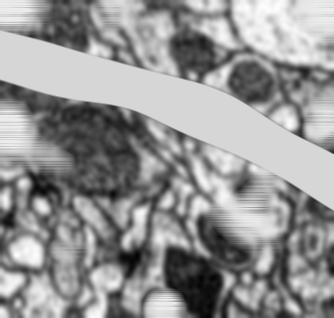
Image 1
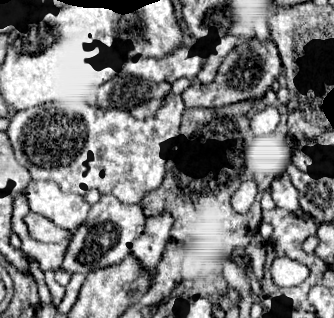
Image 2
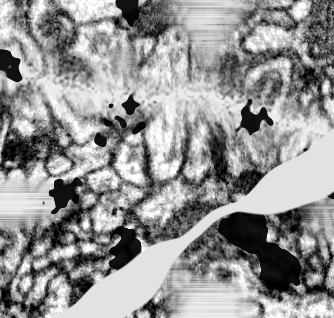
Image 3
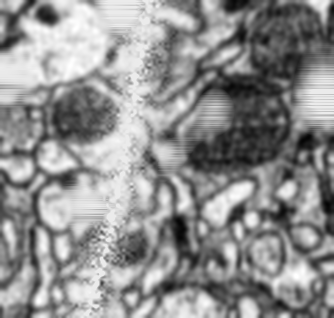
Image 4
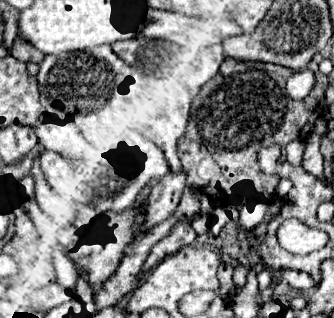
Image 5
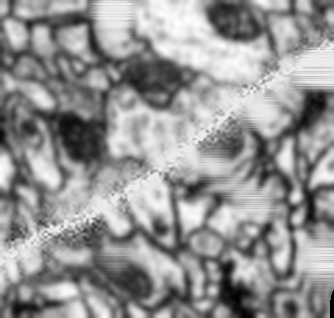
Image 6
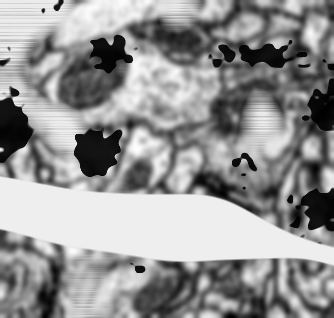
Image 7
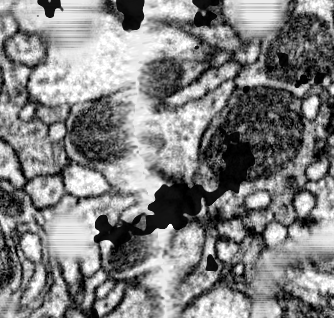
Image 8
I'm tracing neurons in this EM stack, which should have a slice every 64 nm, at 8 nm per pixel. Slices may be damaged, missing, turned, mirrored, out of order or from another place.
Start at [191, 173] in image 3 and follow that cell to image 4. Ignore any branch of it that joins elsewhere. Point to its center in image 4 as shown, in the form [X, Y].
[162, 273]

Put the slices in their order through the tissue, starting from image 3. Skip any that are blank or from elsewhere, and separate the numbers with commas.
3, 6, 7, 2, 5, 8, 4, 1

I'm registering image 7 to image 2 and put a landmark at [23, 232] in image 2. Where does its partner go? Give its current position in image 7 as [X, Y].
[51, 171]

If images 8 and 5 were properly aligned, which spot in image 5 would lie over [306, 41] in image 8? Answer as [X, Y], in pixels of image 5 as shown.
[302, 19]

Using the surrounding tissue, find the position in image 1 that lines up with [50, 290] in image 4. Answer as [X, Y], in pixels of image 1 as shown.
[276, 290]

